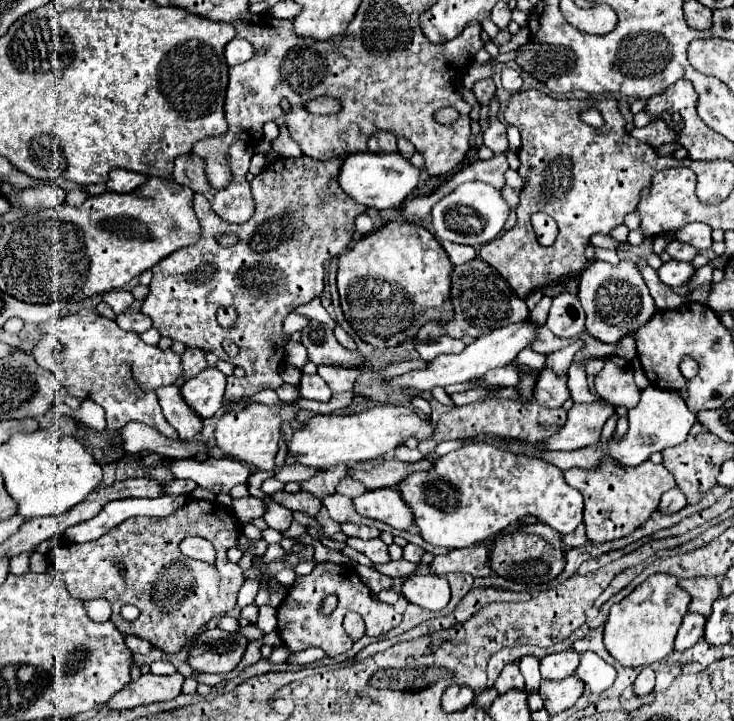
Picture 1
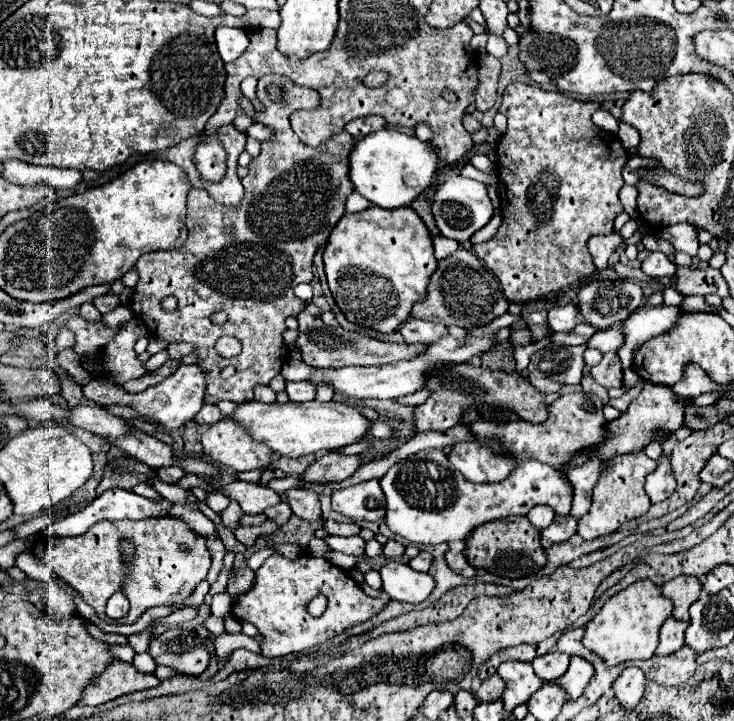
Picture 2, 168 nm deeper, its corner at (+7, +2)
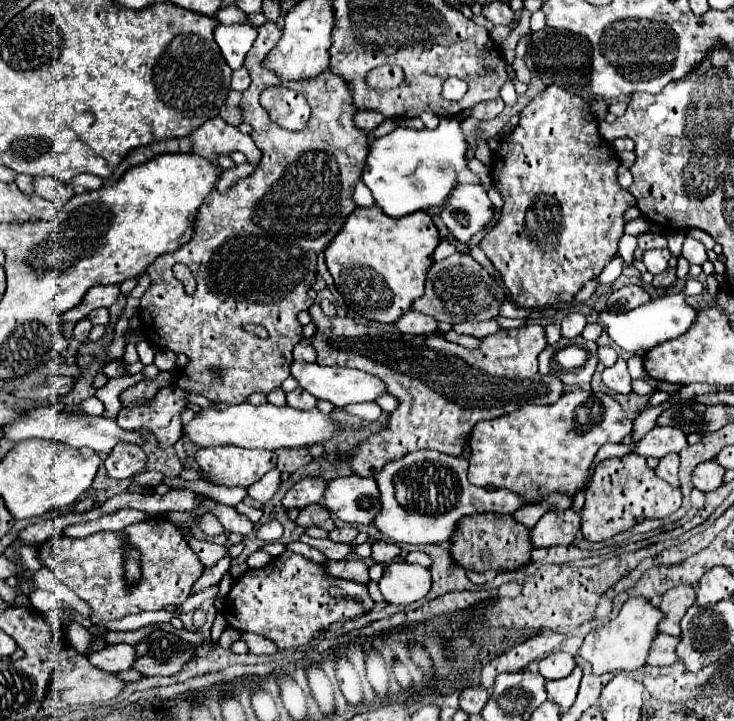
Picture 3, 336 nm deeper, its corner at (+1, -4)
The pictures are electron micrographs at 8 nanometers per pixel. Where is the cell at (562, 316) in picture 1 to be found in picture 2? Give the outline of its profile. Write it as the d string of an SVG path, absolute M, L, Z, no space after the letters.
M576 305L554 307L548 311L548 325L552 331L572 331L576 325L576 317L578 317Z

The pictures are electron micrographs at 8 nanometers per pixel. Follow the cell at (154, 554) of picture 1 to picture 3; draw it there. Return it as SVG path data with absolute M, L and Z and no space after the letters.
M150 517L144 523L130 525L124 535L142 551L142 579L132 589L124 587L124 547L116 533L94 533L84 539L58 535L38 547L40 561L50 567L56 579L90 603L94 623L122 619L142 611L158 611L166 605L182 605L204 571L198 555L184 543L180 531L166 517Z

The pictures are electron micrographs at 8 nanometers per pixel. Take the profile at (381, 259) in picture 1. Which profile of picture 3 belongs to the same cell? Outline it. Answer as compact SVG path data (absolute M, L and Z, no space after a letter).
M380 207L354 209L354 213L346 219L340 233L326 247L326 265L330 275L334 277L336 291L344 297L346 305L354 313L360 313L362 317L378 323L396 323L412 307L414 299L424 295L426 271L434 263L432 253L438 247L438 243L440 243L438 229L434 227L432 217L424 211L416 211L406 217L392 219L384 215Z

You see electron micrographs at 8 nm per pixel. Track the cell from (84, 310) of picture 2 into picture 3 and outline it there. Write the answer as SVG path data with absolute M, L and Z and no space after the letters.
M82 319L82 321L78 321L76 327L74 327L74 337L76 337L80 343L84 343L90 331L92 331L92 323L90 323L90 319Z

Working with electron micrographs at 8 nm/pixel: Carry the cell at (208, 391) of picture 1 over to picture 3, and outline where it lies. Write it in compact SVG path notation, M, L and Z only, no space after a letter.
M170 385L164 387L162 391L158 391L152 399L148 399L146 403L130 403L124 405L116 417L118 425L122 429L146 429L150 433L154 433L154 437L158 439L160 447L170 447L174 445L180 437L182 437L182 411L188 407L188 399L186 399L186 391L178 385Z

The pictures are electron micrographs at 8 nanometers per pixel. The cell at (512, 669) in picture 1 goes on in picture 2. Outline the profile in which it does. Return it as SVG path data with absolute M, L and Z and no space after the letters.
M492 675L492 677L488 677L486 681L482 681L480 689L474 691L474 697L476 697L476 701L480 701L480 703L488 703L488 701L500 699L500 693L502 693L502 691L504 691L504 683L500 681L500 677Z

